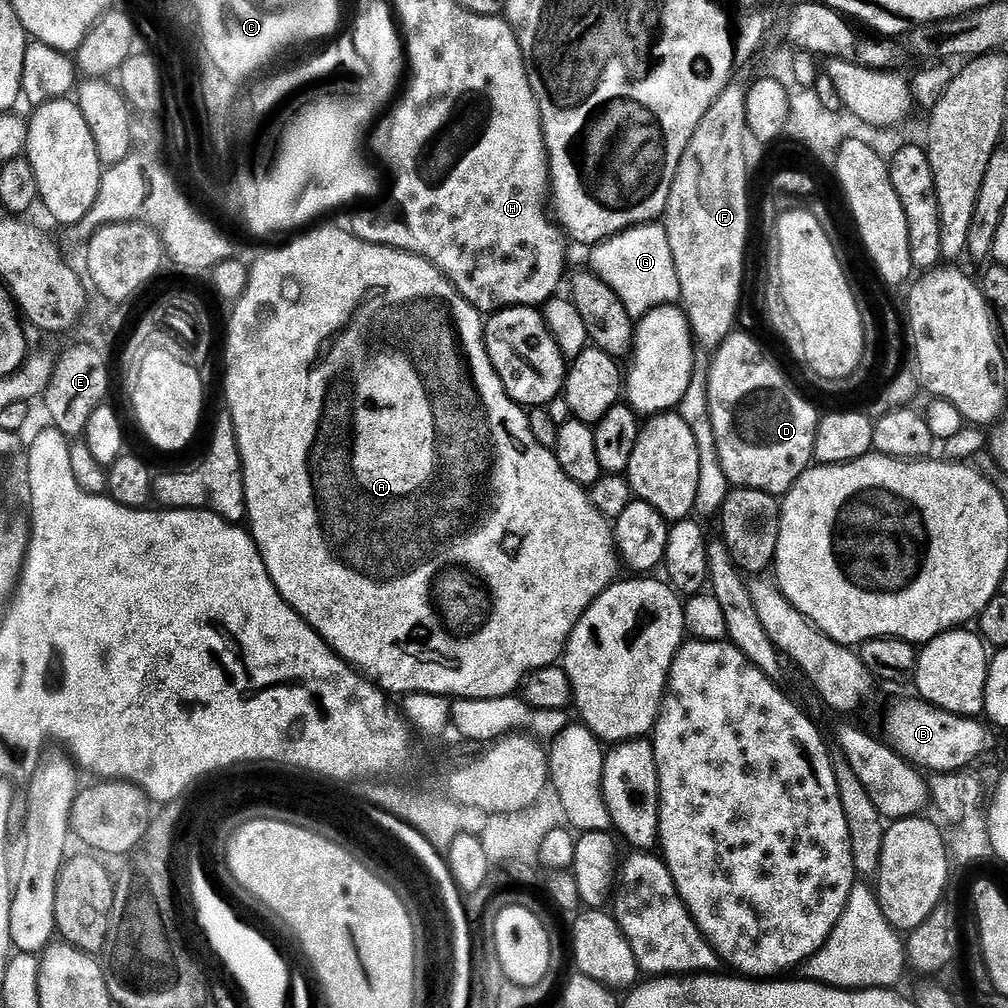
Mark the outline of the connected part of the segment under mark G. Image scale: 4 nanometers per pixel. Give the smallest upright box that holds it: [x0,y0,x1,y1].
[591,226,680,318]

